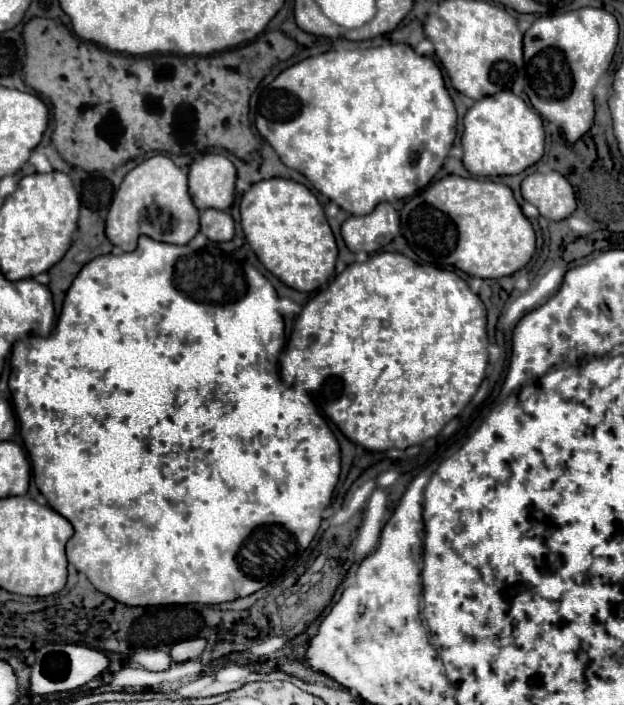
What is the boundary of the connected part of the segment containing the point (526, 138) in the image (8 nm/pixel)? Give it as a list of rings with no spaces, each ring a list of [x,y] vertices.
[[[510,90],[476,100],[464,116],[462,162],[472,176],[520,174],[544,154],[544,126],[540,114]]]

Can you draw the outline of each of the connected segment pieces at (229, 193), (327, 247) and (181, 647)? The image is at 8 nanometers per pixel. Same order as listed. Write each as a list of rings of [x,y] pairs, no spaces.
[[[208,152],[190,164],[188,186],[198,210],[228,210],[234,200],[236,168],[226,156]]]
[[[284,178],[260,180],[242,196],[240,214],[244,236],[258,260],[286,286],[312,292],[334,276],[336,240],[320,202],[306,186]]]
[[[194,638],[194,640],[184,640],[172,646],[172,660],[174,662],[188,662],[200,658],[200,654],[206,648],[206,640]]]

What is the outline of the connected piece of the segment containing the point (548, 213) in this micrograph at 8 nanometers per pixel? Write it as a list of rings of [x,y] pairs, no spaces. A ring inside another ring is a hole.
[[[534,172],[522,180],[522,198],[534,204],[548,220],[564,220],[576,210],[576,196],[560,172]]]

